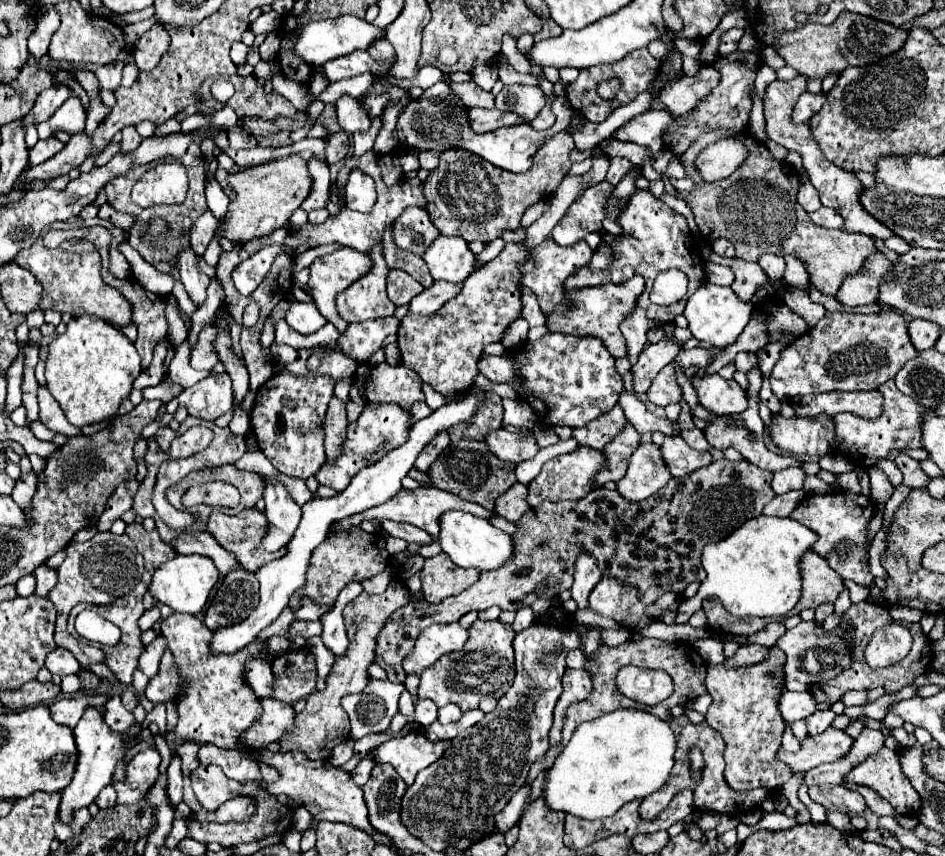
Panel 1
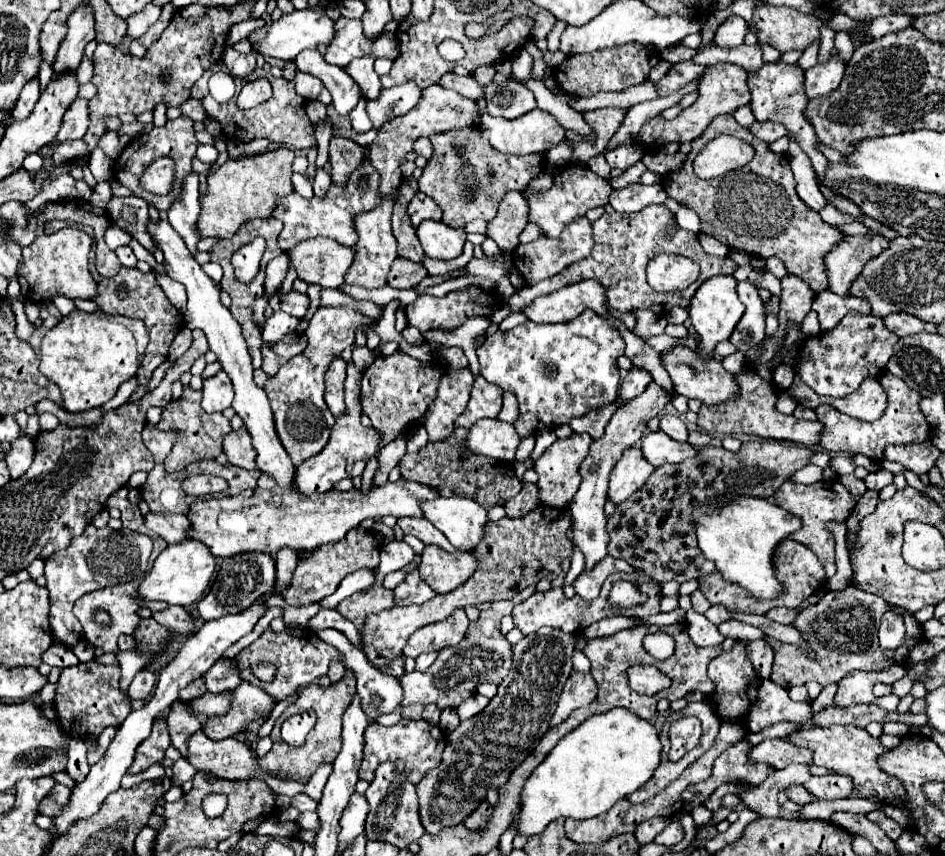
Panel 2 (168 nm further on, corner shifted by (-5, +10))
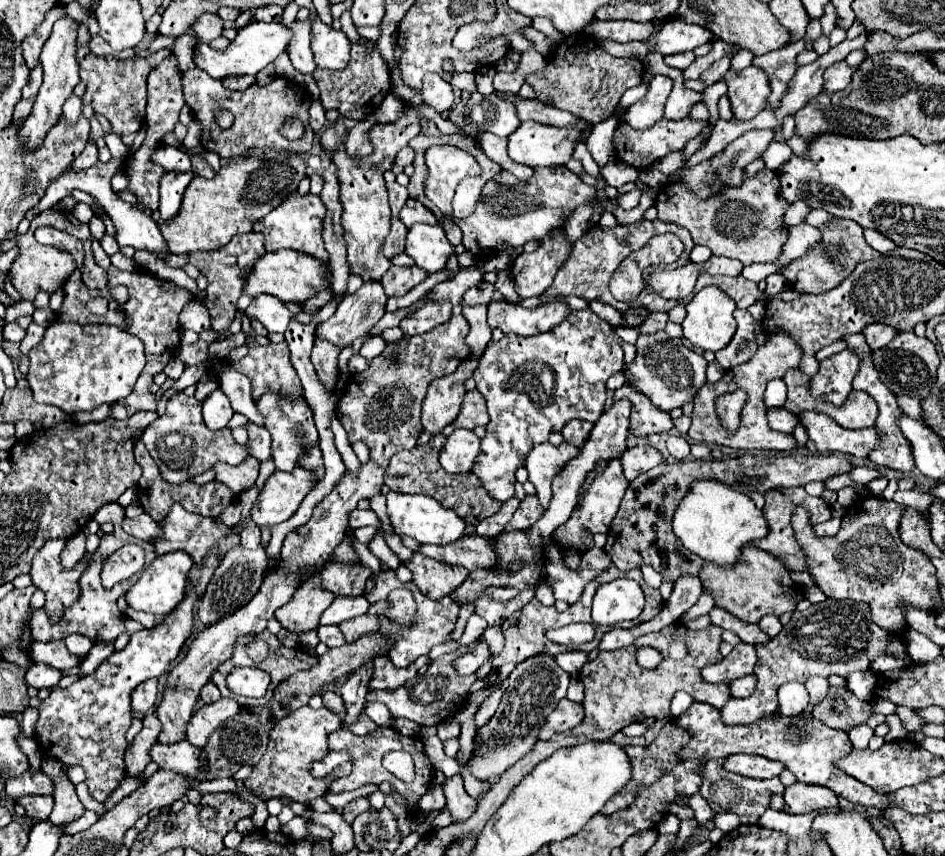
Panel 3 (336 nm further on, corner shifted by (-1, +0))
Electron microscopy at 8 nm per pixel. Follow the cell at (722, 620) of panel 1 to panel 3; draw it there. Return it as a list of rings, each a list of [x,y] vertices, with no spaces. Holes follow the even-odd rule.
[[[745,546],[743,556],[735,566],[723,568],[707,562],[699,578],[703,588],[713,594],[715,606],[725,608],[739,620],[753,624],[757,624],[767,614],[781,616],[783,612],[791,612],[793,606],[803,598],[803,588],[793,582],[787,566],[779,558],[771,556],[771,552],[763,552],[755,546]]]

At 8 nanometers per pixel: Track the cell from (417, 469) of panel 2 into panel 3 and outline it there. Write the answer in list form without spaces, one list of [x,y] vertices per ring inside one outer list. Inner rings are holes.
[[[437,434],[429,440],[425,446],[415,446],[413,450],[403,450],[397,456],[391,458],[391,464],[385,472],[385,484],[393,492],[401,494],[427,494],[435,498],[443,508],[455,510],[459,516],[463,516],[469,524],[477,524],[479,520],[493,516],[501,510],[503,502],[489,496],[489,492],[479,484],[479,478],[473,472],[467,474],[449,474],[443,472],[443,466],[439,464],[439,452],[445,444],[445,434]]]

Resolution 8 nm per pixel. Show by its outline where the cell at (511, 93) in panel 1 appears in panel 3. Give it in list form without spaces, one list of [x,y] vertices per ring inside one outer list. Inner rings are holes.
[[[479,92],[471,94],[471,102],[467,106],[455,104],[449,118],[463,126],[467,134],[493,132],[497,136],[509,136],[521,124],[511,102],[495,96],[487,98]]]

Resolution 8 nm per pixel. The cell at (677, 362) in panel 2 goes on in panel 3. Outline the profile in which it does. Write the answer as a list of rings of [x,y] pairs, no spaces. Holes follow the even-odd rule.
[[[661,330],[655,334],[641,336],[635,346],[637,346],[637,358],[625,366],[625,374],[627,380],[637,390],[647,394],[655,406],[661,406],[667,412],[673,408],[681,408],[687,400],[693,400],[697,390],[707,382],[705,376],[707,360],[701,354],[683,346],[679,338],[669,338]]]

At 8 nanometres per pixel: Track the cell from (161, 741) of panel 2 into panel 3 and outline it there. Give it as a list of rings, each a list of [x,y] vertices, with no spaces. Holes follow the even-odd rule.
[[[145,714],[141,732],[135,736],[133,744],[125,752],[127,776],[139,776],[145,770],[145,766],[151,762],[149,752],[151,752],[153,744],[157,744],[159,732],[161,732],[159,718],[155,714]]]

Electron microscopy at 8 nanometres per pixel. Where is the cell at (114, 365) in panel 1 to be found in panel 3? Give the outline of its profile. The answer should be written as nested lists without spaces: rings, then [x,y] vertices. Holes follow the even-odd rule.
[[[53,322],[43,340],[29,352],[29,372],[27,380],[33,390],[35,402],[41,404],[51,404],[61,408],[67,414],[75,412],[91,412],[101,404],[115,404],[117,400],[127,398],[139,374],[145,368],[145,352],[143,352],[143,342],[137,336],[131,336],[127,330],[107,326],[107,324],[75,324],[75,322]]]

